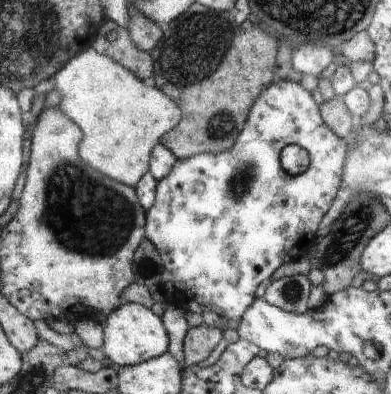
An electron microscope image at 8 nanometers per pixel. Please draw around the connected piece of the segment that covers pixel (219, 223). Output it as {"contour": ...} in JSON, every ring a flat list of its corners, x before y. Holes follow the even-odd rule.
{"contour":[[277,78,272,88,264,88,264,96,255,101,252,120,248,120,248,128,243,128,240,144,232,152,202,153,178,160,171,174,157,181,155,201,146,210,146,238,158,249,165,268,160,284,163,300,202,316,206,326,222,332,229,328,230,320,243,318,255,302,254,290,260,282,267,282,279,266,315,249,319,241,316,228,338,196,346,156,346,142,328,128,301,83],[288,145,301,146,309,154,308,168,302,174,292,176,282,168,280,155]]}

